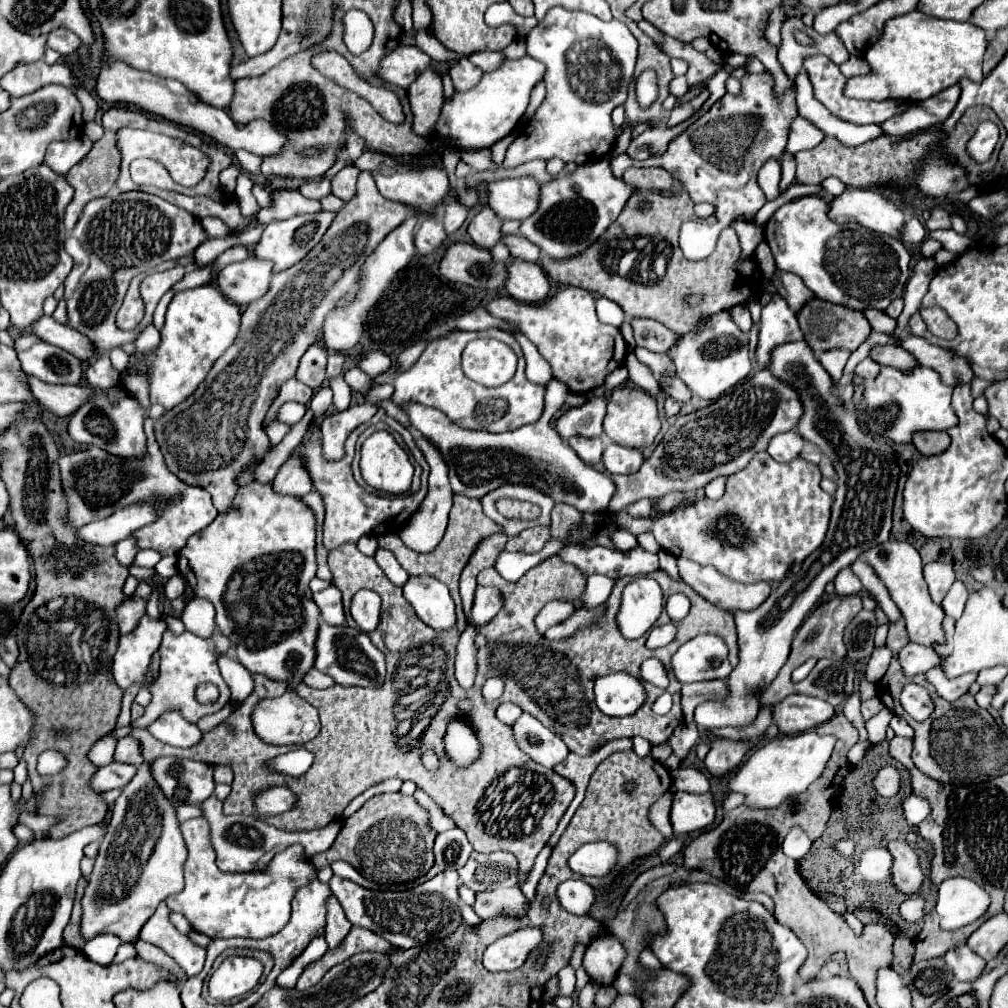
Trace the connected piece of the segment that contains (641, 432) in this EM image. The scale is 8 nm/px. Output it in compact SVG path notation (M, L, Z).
M621 386L621 388L615 388L611 392L611 396L609 396L607 416L603 420L603 430L605 430L605 434L607 434L607 438L611 442L621 444L621 446L645 448L649 444L653 444L657 432L661 430L657 400L651 394L647 394L645 390L637 388L637 386Z

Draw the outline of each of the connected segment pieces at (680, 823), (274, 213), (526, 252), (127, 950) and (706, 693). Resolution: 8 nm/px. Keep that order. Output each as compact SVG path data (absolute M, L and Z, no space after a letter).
M675 792L671 804L671 826L673 834L689 834L711 826L715 820L713 794L687 794Z
M281 188L281 190L271 192L271 204L259 210L257 220L259 224L267 226L275 220L285 220L303 212L319 212L319 210L321 206L317 200L309 200L309 198L303 198L301 192Z
M507 234L501 236L501 242L509 248L511 256L527 260L527 262L537 262L539 260L539 246L535 246L533 242L527 242L527 238L523 238L521 234Z
M121 944L111 964L121 963L129 958L137 958L133 944Z
M711 680L711 682L691 682L683 684L681 688L681 706L684 720L687 723L694 721L694 710L707 700L725 698L727 680Z

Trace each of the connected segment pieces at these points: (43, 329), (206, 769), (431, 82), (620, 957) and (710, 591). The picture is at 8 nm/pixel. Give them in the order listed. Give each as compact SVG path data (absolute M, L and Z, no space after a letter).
M41 316L39 322L33 322L31 332L45 344L59 346L59 348L67 350L69 354L75 354L79 360L97 358L97 354L91 350L91 342L83 334L79 334L77 330L73 330L67 324L55 322L51 316Z
M161 756L149 762L155 784L163 790L173 806L201 804L213 790L213 766L187 758Z
M431 68L425 70L415 82L407 88L407 98L413 114L413 130L419 136L429 136L435 120L439 118L443 104L443 86L439 74Z
M613 932L597 934L587 946L583 956L583 968L599 986L611 986L625 962L625 946Z
M677 558L677 566L685 584L689 584L711 604L729 612L753 610L759 604L763 604L771 594L771 586L767 582L745 586L741 582L733 582L731 578L719 574L713 566L701 566L685 558Z

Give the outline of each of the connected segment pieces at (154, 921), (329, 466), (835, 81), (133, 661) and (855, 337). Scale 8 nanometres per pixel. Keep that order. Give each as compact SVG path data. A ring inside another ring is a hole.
M163 902L143 926L141 940L163 948L185 970L187 976L195 976L203 970L205 948L199 948L187 936L175 930L175 926L169 922L169 908Z
M379 410L369 422L361 424L359 428L355 428L349 434L349 438L345 442L345 456L339 462L329 462L327 458L323 458L323 442L321 440L323 440L321 426L317 422L313 422L307 428L307 432L303 436L303 442L297 446L297 450L303 450L303 462L307 462L307 472L311 474L311 482L315 486L315 492L323 498L323 504L325 504L325 522L323 522L323 546L325 546L325 550L331 552L331 550L335 550L337 546L341 546L345 542L357 542L361 536L383 536L383 534L389 534L389 532L397 534L407 524L407 520L415 514L415 508L419 508L419 504L423 502L423 498L427 494L427 472L429 472L429 466L427 466L421 450L415 446L411 432L403 424L399 424L397 420L389 418L383 410ZM377 422L385 422L389 428L399 432L401 438L407 438L407 448L411 450L415 462L423 468L423 486L421 486L419 492L403 496L403 498L381 498L381 496L369 494L365 488L361 488L353 480L351 462L353 462L355 442L357 442L359 434L367 426L373 426Z
M811 56L805 60L805 70L809 74L809 80L813 84L813 92L815 92L815 98L819 102L823 102L823 106L835 114L837 118L843 118L847 122L861 122L861 124L881 124L885 122L887 118L899 114L905 110L905 102L897 102L897 100L883 100L883 102L873 102L873 100L851 100L843 94L843 86L847 84L847 78L841 74L839 66L833 64L829 58L825 56Z
M143 614L133 632L119 636L117 658L113 660L113 678L121 690L143 678L153 652L161 644L165 628L167 624L163 618L151 618L149 614Z
M813 298L809 300L797 314L801 332L805 334L805 342L811 346L813 352L823 352L823 350L833 350L833 348L843 348L843 350L857 350L869 336L871 326L867 322L867 318L857 312L851 310L847 306L837 306L831 304L827 300L821 298Z

